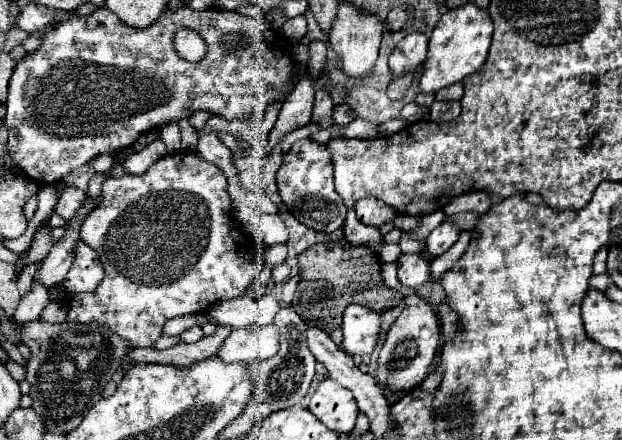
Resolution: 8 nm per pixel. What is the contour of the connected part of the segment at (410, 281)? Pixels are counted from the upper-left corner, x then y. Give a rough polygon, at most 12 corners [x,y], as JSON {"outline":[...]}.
{"outline":[[420,254],[398,258],[402,286],[420,288],[428,282],[430,262]]}

